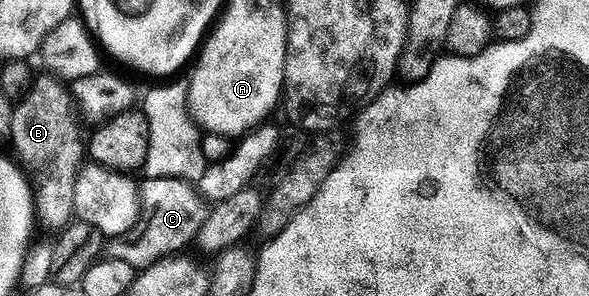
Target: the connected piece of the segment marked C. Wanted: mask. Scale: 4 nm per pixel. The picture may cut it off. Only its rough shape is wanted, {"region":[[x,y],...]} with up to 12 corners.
{"region":[[191,181],[138,184],[138,217],[105,255],[141,270],[181,253],[207,211]]}

